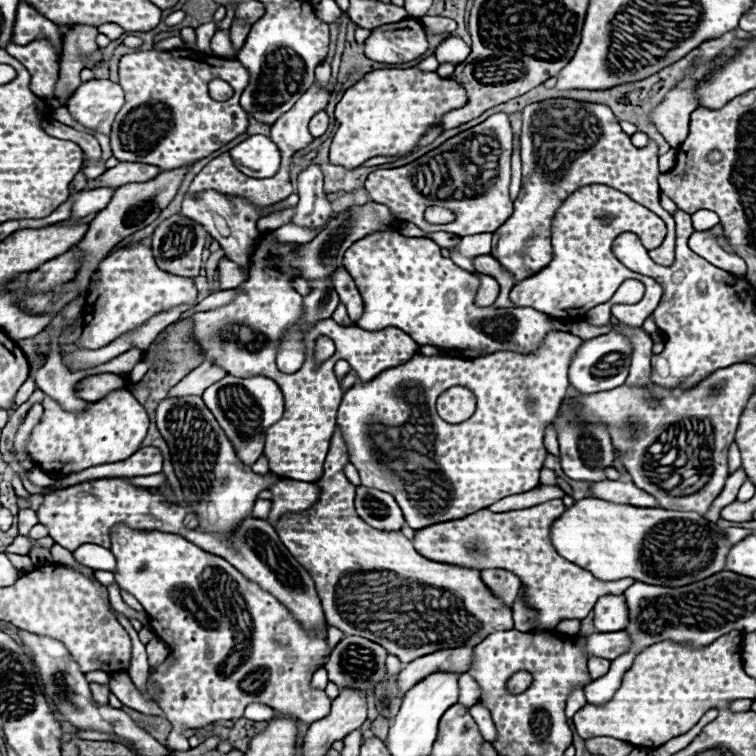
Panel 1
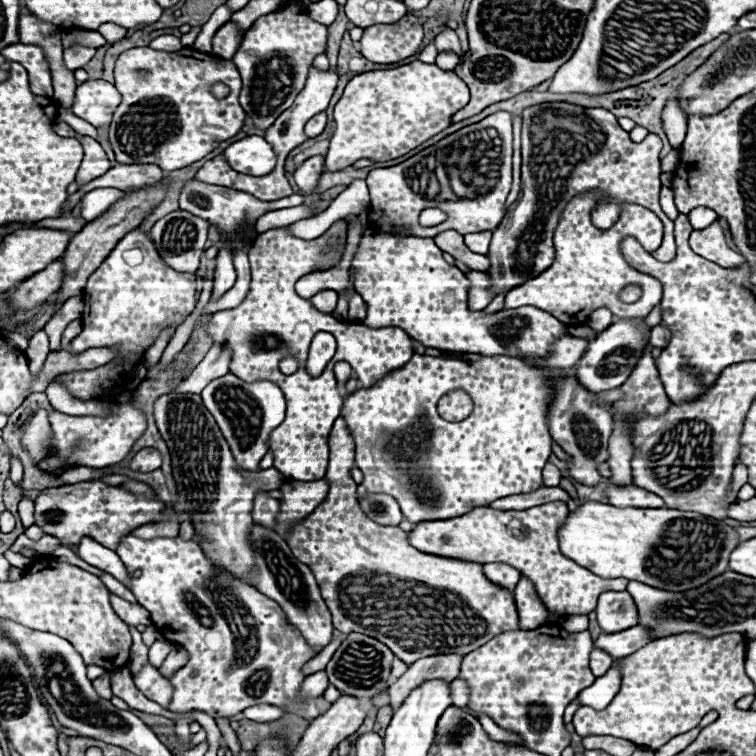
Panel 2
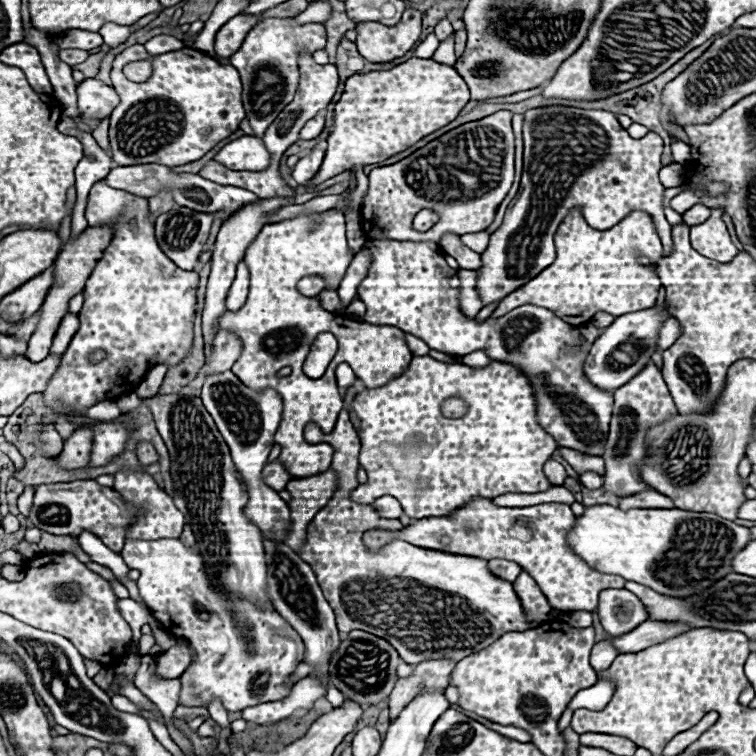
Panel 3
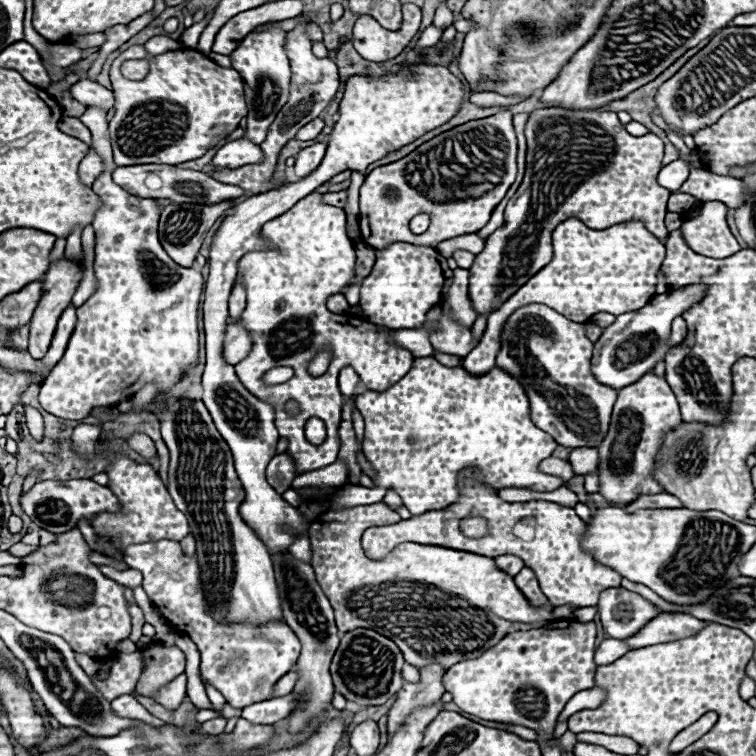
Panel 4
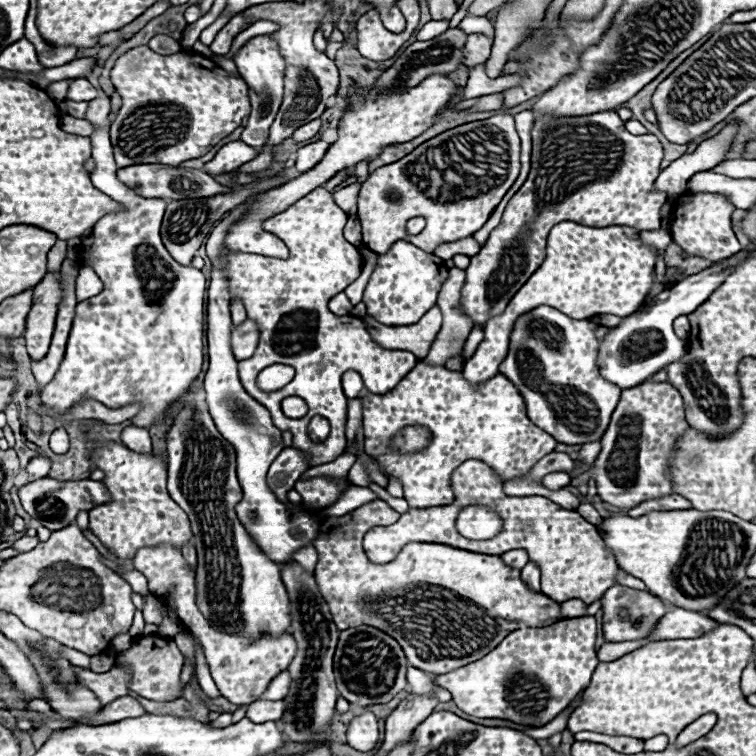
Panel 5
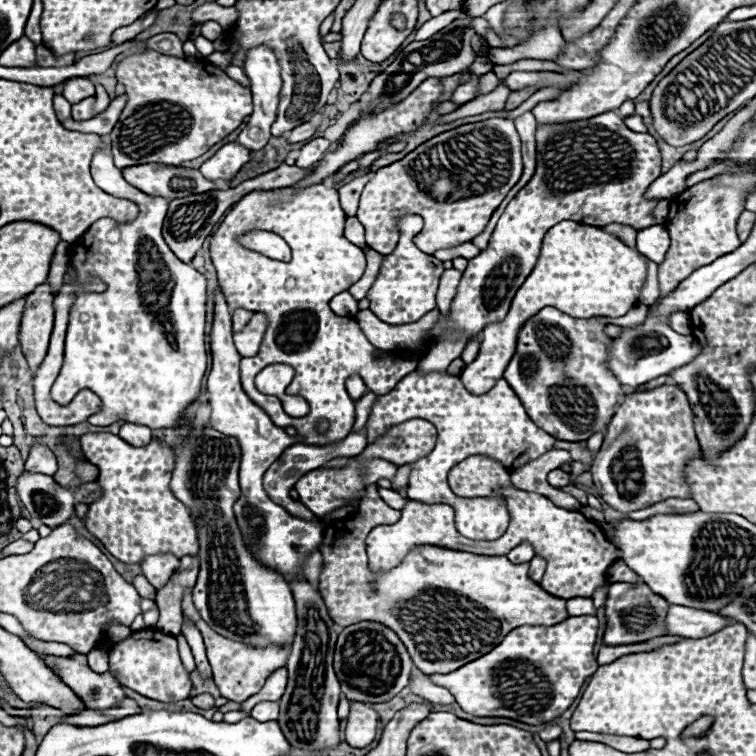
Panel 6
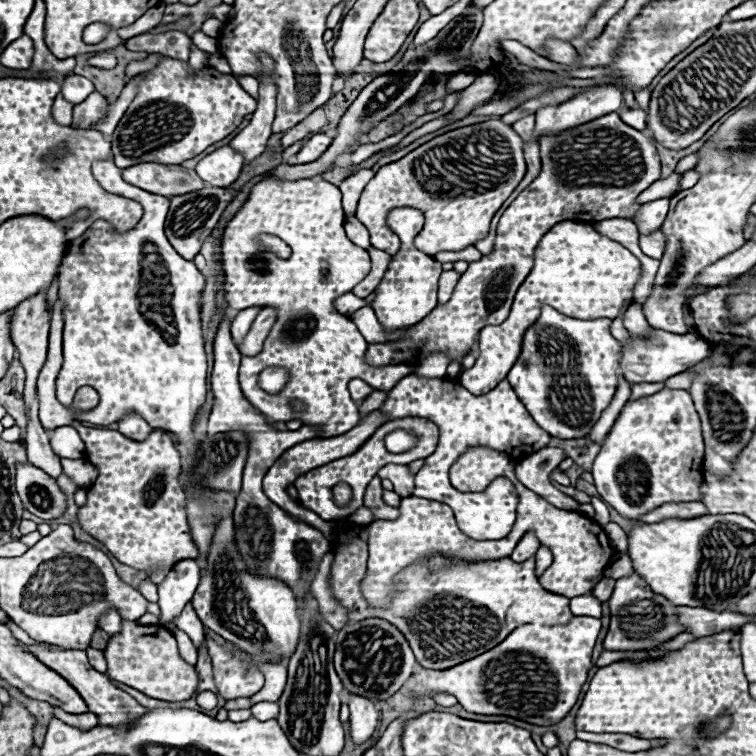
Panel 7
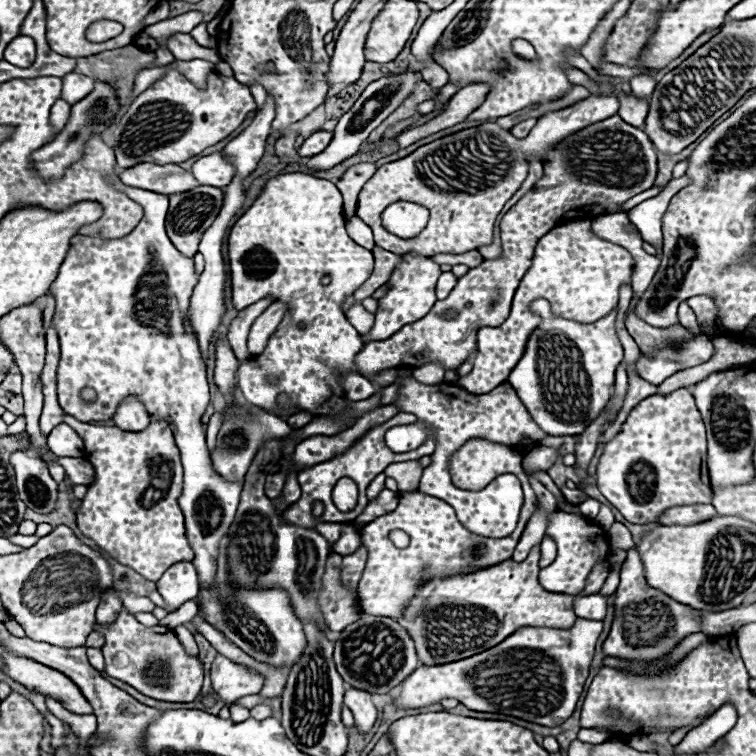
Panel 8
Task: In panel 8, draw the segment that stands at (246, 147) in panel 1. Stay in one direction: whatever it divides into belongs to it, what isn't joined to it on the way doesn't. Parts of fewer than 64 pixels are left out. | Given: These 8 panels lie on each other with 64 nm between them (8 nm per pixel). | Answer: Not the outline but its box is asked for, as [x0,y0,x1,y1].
[192,152,234,188]

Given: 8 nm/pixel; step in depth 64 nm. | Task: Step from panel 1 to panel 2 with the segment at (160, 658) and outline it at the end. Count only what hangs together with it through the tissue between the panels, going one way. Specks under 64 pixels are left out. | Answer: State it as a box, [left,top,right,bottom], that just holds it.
[150,640,172,668]

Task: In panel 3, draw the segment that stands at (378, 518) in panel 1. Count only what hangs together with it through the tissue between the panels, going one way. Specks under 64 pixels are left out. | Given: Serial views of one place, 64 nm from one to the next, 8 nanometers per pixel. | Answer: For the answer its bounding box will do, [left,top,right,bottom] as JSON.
[372,496,402,518]

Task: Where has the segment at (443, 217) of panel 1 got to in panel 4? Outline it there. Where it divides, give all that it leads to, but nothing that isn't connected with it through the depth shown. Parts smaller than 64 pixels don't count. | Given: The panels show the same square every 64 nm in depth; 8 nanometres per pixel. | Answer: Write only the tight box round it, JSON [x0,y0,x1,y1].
[410,214,430,234]

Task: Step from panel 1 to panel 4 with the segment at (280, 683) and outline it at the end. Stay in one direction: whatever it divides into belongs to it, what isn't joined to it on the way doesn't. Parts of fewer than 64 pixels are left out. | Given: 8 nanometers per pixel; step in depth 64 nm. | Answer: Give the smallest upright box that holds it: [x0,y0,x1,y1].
[122,540,300,708]

